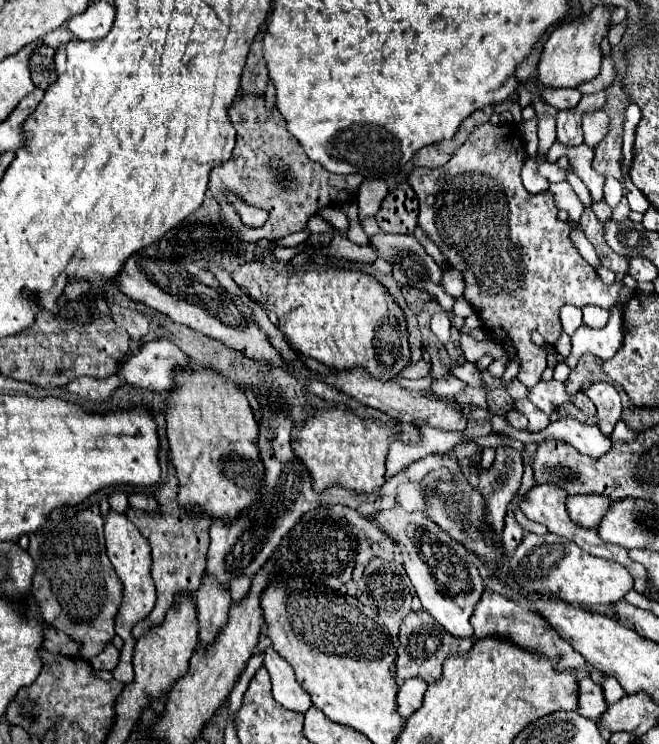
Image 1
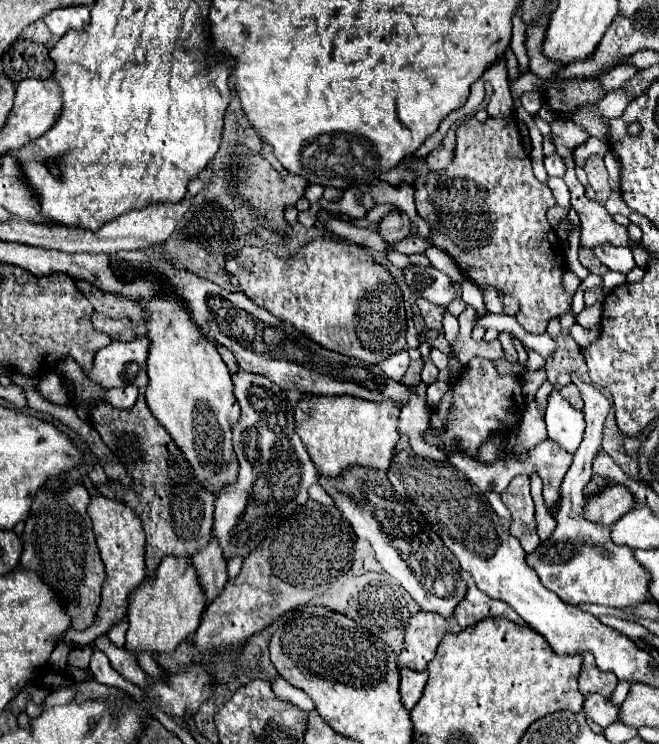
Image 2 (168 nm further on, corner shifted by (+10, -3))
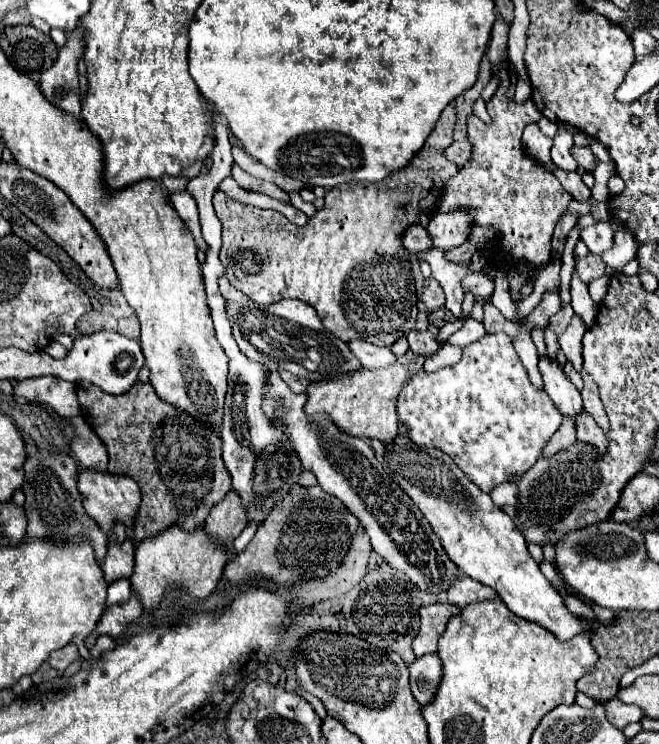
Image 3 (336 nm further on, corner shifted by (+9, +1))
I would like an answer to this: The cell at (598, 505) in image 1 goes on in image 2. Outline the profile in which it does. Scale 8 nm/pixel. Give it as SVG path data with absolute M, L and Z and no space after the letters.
M614 484L598 492L598 496L592 496L584 506L584 514L590 522L612 526L616 520L620 520L626 512L634 508L636 498L632 496L632 492L620 484Z

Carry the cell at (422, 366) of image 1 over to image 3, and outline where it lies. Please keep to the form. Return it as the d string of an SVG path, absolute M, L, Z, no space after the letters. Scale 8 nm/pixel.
M351 340L349 348L361 360L363 368L387 368L387 366L395 364L395 360L397 360L397 356L393 354L391 348L379 348L379 346L367 344L363 340Z

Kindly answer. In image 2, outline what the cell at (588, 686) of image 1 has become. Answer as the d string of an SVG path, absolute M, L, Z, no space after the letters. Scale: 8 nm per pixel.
M586 696L584 700L584 712L602 728L614 724L620 720L620 706L612 704L604 696Z

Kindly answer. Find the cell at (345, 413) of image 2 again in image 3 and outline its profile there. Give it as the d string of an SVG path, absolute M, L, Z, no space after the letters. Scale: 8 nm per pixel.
M411 350L399 356L397 364L383 370L361 370L353 376L341 376L329 382L311 382L307 386L307 404L305 414L327 414L333 424L347 432L347 436L355 436L361 440L381 440L383 444L391 442L399 434L399 420L397 420L397 396L403 390L403 380L413 376L423 368L423 358L415 356Z

